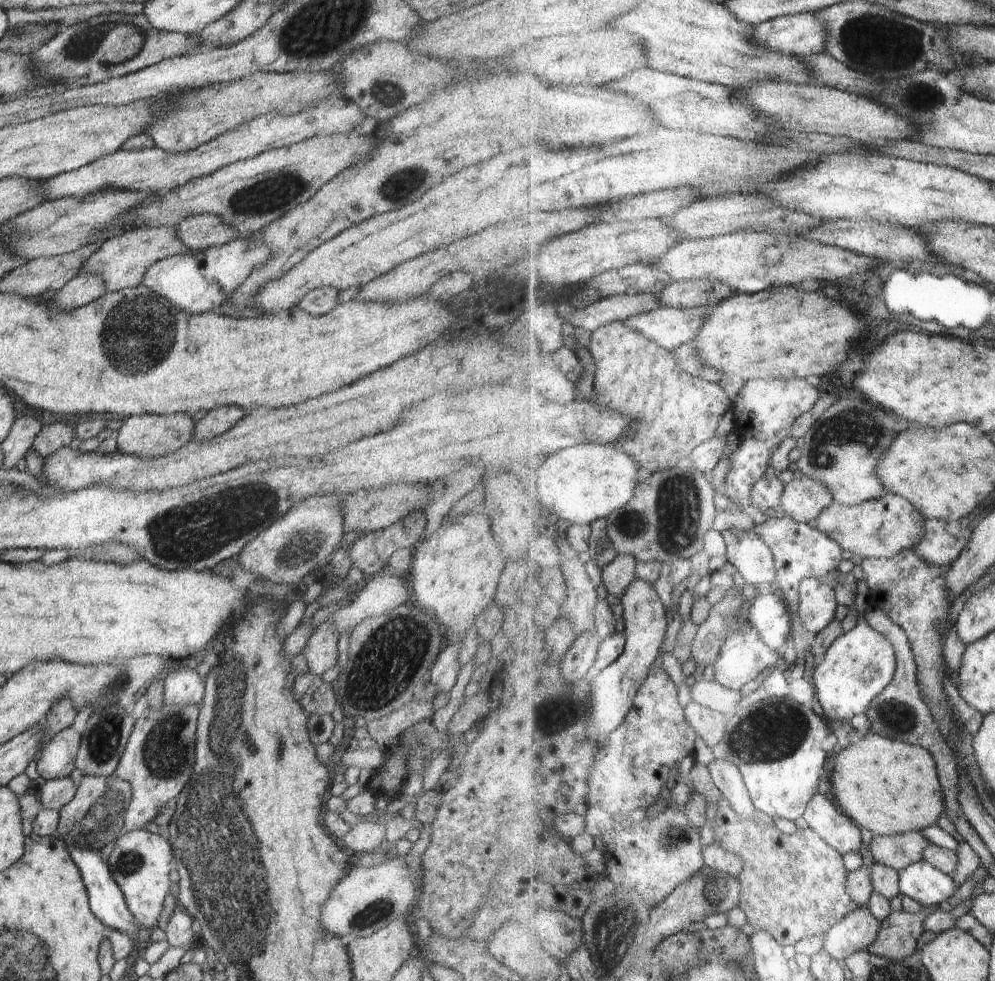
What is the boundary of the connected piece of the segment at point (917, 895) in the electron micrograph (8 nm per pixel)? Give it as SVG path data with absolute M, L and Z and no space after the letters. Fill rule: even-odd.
M925 859L901 871L900 884L901 896L909 896L924 906L942 904L962 887Z

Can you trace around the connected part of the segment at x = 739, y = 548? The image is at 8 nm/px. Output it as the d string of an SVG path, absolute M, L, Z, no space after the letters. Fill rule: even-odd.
M730 528L724 530L726 558L737 568L744 580L758 586L775 586L777 564L772 548L756 529Z

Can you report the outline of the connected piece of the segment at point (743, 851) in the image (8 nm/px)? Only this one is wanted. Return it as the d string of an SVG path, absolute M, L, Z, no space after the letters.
M726 798L718 805L713 825L717 833L715 843L744 859L745 869L740 876L740 907L755 931L770 930L774 938L786 946L816 936L824 938L826 945L830 930L859 908L860 904L848 890L851 871L844 855L812 827L788 834L778 829L770 819L743 821Z

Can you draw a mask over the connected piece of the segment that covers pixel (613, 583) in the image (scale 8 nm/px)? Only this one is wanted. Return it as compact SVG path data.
M618 554L610 564L603 567L603 577L607 589L620 599L628 592L634 580L638 579L639 561L634 554Z

